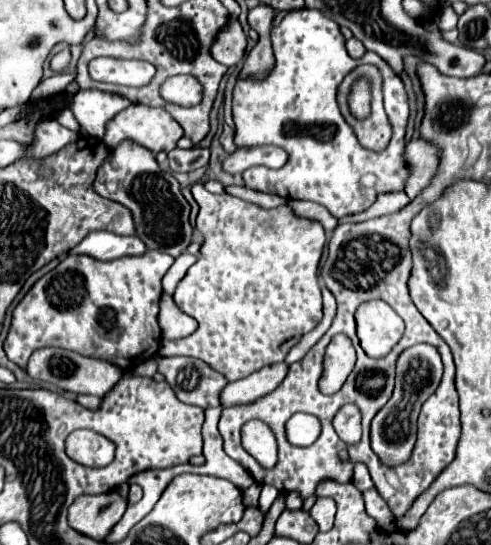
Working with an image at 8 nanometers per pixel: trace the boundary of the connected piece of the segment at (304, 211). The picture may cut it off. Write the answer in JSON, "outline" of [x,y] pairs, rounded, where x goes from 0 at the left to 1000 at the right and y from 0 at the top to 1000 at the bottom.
{"outline":[[[587,365],[582,372],[599,391],[607,391],[607,398],[619,398],[619,402],[631,402],[631,406],[648,406],[660,424],[664,424],[664,435],[676,431],[676,424],[684,420],[688,406],[664,387],[664,380],[648,376],[648,372],[635,372],[635,369],[599,369],[599,365]]]}

